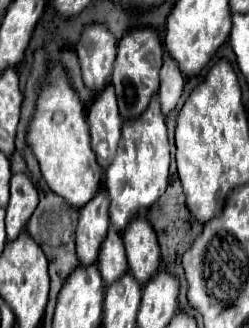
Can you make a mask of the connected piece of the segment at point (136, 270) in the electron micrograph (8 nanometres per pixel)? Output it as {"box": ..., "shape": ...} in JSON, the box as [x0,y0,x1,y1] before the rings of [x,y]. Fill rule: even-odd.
{"box":[121,218,161,286],"shape":[[[137,218],[125,234],[121,234],[129,260],[129,274],[143,286],[147,284],[157,270],[161,268],[161,252],[157,244],[157,236],[147,220]]]}

